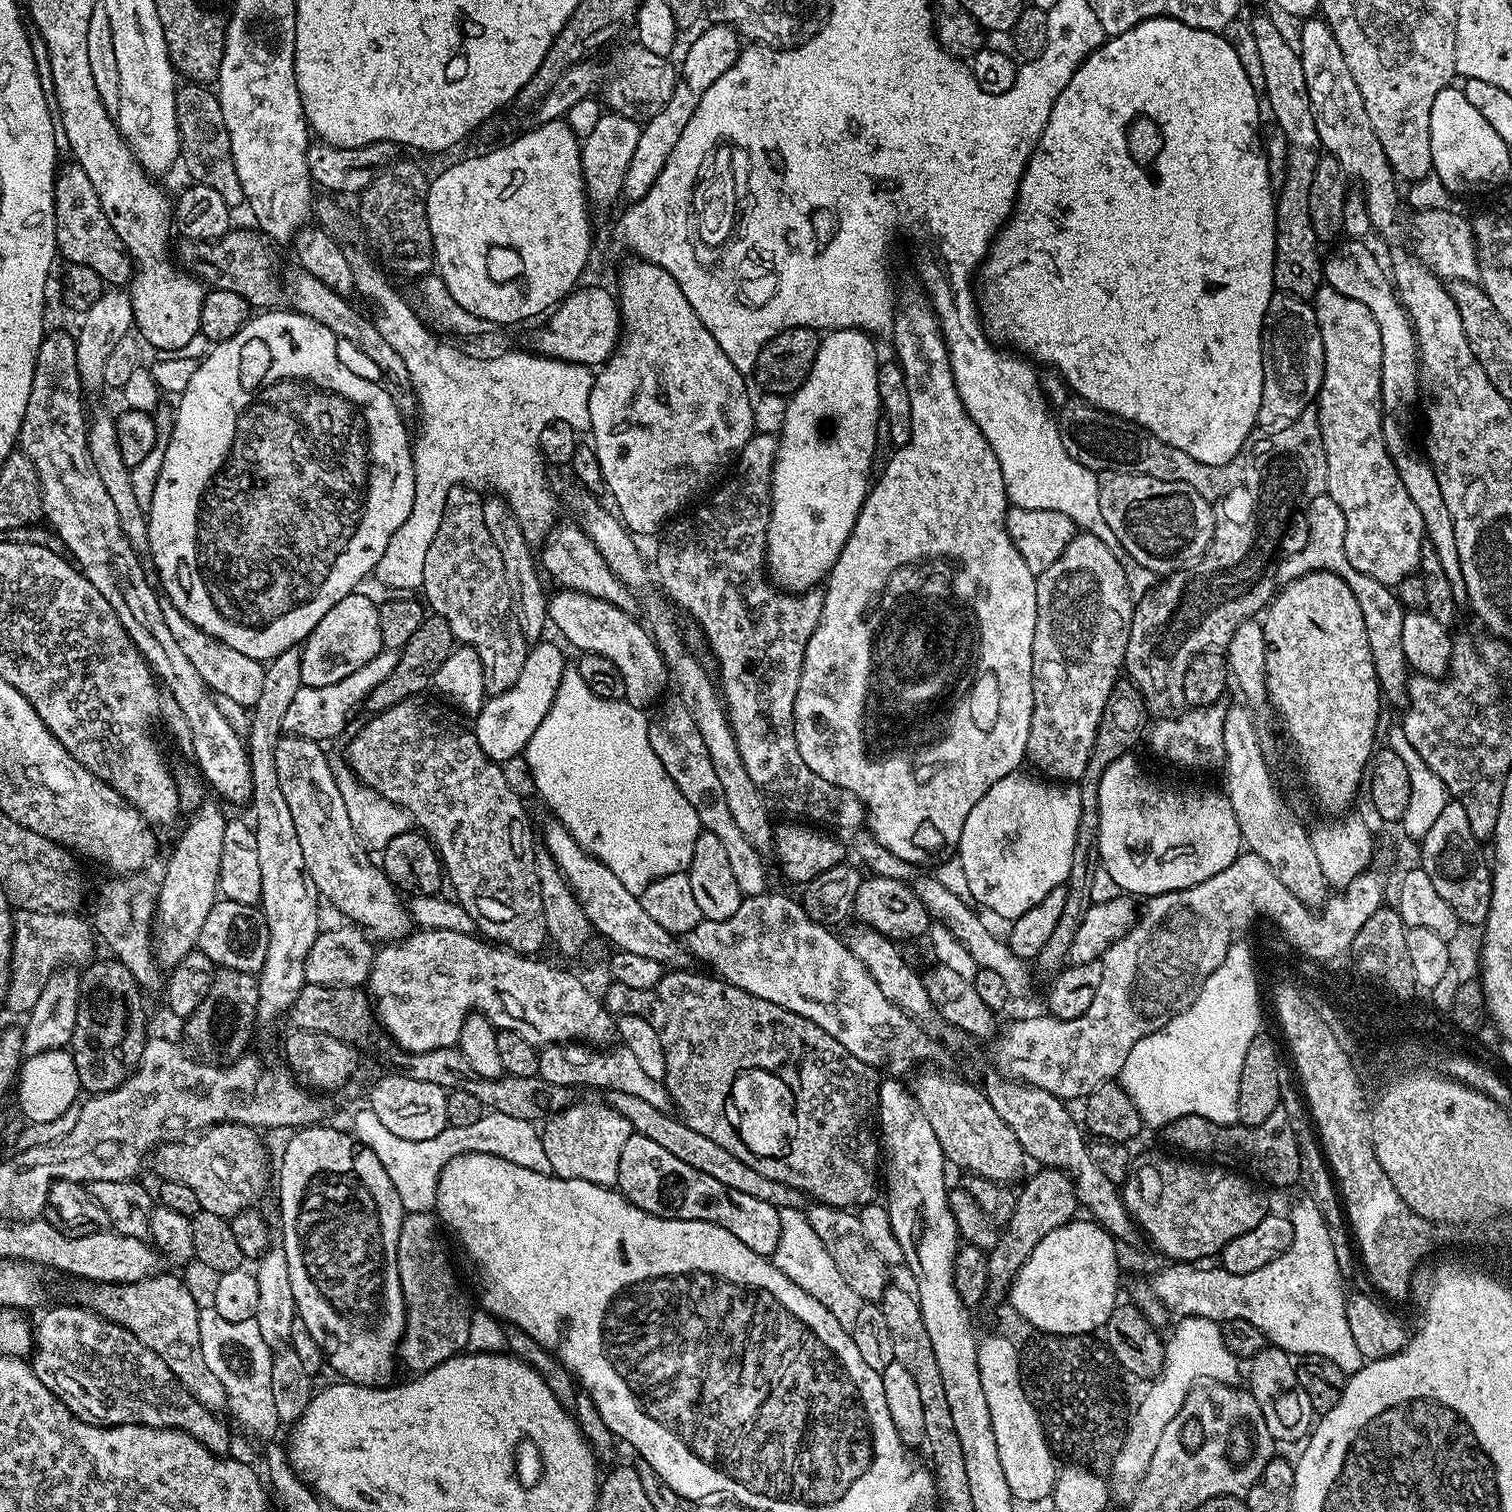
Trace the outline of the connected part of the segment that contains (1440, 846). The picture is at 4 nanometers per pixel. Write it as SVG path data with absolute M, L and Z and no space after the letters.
M1449 799L1442 814L1430 826L1430 831L1419 841L1419 867L1430 874L1430 882L1438 889L1438 895L1450 905L1450 910L1458 914L1461 925L1483 925L1492 909L1492 869L1489 857L1482 849L1482 842L1470 830L1470 814L1466 814L1466 806L1457 800Z

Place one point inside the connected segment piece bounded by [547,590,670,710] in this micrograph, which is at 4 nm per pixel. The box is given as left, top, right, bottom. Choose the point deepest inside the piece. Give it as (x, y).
(591, 624)

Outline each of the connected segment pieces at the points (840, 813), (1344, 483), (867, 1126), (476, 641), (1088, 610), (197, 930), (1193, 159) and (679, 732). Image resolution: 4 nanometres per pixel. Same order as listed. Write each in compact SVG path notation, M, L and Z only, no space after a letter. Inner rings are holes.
M756 432L752 435L750 442L746 442L746 446L742 446L735 457L736 473L701 508L694 509L685 520L677 519L672 522L677 524L667 525L663 533L664 541L656 552L654 572L658 580L664 583L663 591L667 599L677 609L680 607L696 619L697 626L708 639L709 650L720 663L718 688L726 705L733 736L746 771L764 799L774 808L776 806L784 812L796 815L793 817L854 830L865 825L864 804L850 791L829 785L826 778L818 778L818 774L814 774L814 770L810 770L810 766L802 762L802 754L798 754L798 742L794 734L792 715L802 674L803 655L806 654L806 644L822 618L824 594L820 590L809 590L803 594L789 594L778 590L766 571L766 538L772 509L772 471L777 443L777 437L770 433Z
M1322 286L1316 292L1314 307L1324 351L1324 377L1314 407L1316 420L1322 430L1322 446L1326 450L1326 494L1338 502L1342 515L1346 517L1346 558L1350 558L1350 566L1354 566L1354 570L1362 570L1362 574L1374 578L1380 584L1395 586L1419 569L1426 539L1422 516L1407 494L1383 438L1385 412L1380 394L1382 339L1378 322L1361 302L1327 286Z
M668 970L665 971L664 977L650 990L630 990L630 986L622 986L615 982L609 983L609 988L602 992L604 1007L613 1014L620 1016L641 1016L644 1020L649 1020L654 1026L654 1030L658 1030L658 1038L662 1042L662 1050L666 1054L666 1074L663 1078L663 1085L668 1089L668 1099L673 1105L680 1107L678 1116L684 1121L686 1126L692 1130L698 1131L703 1137L710 1138L723 1149L728 1150L730 1154L736 1156L746 1165L750 1165L754 1170L774 1182L786 1183L790 1187L798 1189L804 1193L805 1197L811 1198L813 1201L828 1204L831 1208L846 1208L849 1210L859 1209L865 1204L873 1203L877 1199L876 1184L878 1188L878 1169L882 1164L882 1149L878 1139L878 1109L880 1107L880 1081L881 1073L877 1069L871 1068L870 1065L862 1063L858 1058L854 1058L854 1054L850 1054L846 1050L846 1046L842 1046L842 1042L838 1042L834 1038L830 1038L830 1034L826 1034L826 1030L822 1030L814 1022L810 1022L806 1018L802 1018L798 1014L794 1014L790 1010L786 1010L782 1006L778 1006L774 1002L766 1002L757 996L751 996L746 990L742 990L738 986L728 983L727 980L717 978L715 975L699 976L693 970ZM750 1069L762 1069L770 1071L785 1080L786 1086L793 1092L794 1102L796 1103L796 1124L794 1135L790 1140L790 1147L787 1149L786 1155L776 1157L757 1157L754 1153L746 1148L746 1144L742 1142L739 1135L737 1123L730 1115L730 1099L732 1095L733 1084L743 1071Z
M457 486L446 494L446 506L442 514L442 522L438 526L438 534L434 534L434 542L430 542L430 550L426 550L426 566L424 567L423 599L427 607L435 615L448 619L451 616L469 616L476 624L468 624L468 645L478 654L484 671L484 691L488 696L497 696L514 682L518 682L518 674L522 674L522 662L526 662L526 654L530 644L525 640L518 622L512 616L510 591L506 588L505 571L502 568L501 555L490 538L490 533L483 521L482 496L472 486Z
M1080 532L1062 550L1058 562L1039 573L1036 605L1038 618L1032 647L1034 714L1030 718L1026 760L1037 768L1037 773L1053 781L1076 782L1090 761L1103 710L1122 676L1134 597L1118 558L1110 554L1110 546L1089 532Z
M205 802L187 817L188 825L184 833L176 840L172 853L168 856L168 865L164 868L164 881L161 879L156 893L156 915L154 917L154 955L165 969L170 970L188 952L199 945L202 925L206 922L206 914L216 905L218 899L218 866L222 862L222 834L226 823L226 815L216 804Z
M1159 16L1153 20L1142 22L1122 34L1105 39L1104 43L1099 48L1094 49L1084 60L1084 64L1076 71L1074 78L1070 78L1070 82L1066 82L1066 90L1062 90L1062 94L1058 94L1058 98L1054 102L1054 110L1050 110L1050 122L1046 122L1046 130L1042 130L1042 138L1038 138L1038 142L1028 159L1028 165L1020 183L1020 195L1016 201L1016 207L1012 209L1007 224L1000 229L996 239L992 241L992 247L988 249L988 255L985 256L984 263L978 269L980 319L984 331L993 341L1004 342L1000 340L1008 339L1013 344L1011 347L1017 353L1023 354L1033 361L1041 360L1042 363L1057 368L1061 378L1076 391L1075 395L1085 404L1091 404L1093 408L1098 408L1110 416L1127 420L1129 424L1137 424L1138 427L1146 429L1150 434L1162 438L1162 442L1190 454L1190 458L1198 458L1198 462L1217 466L1229 464L1244 449L1244 445L1249 443L1250 437L1253 435L1251 432L1254 432L1256 428L1258 406L1262 406L1260 331L1264 325L1264 315L1274 295L1277 193L1274 191L1274 184L1272 188L1274 172L1268 167L1268 154L1262 139L1261 103L1262 100L1258 91L1251 85L1250 78L1246 76L1246 71L1242 70L1242 65L1238 62L1238 54L1235 53L1234 46L1224 39L1221 33L1198 30L1194 26L1186 26L1177 20Z
M679 697L669 698L663 699L657 705L649 721L647 733L650 746L653 747L654 754L658 755L662 766L665 766L666 772L670 774L671 780L678 786L678 790L682 790L682 796L686 798L690 806L694 806L701 827L717 835L722 846L725 847L726 855L729 856L730 870L733 871L741 895L760 896L768 888L765 857L752 846L736 825L722 797L718 775L714 771L706 743L702 739L698 726L694 723L692 714Z

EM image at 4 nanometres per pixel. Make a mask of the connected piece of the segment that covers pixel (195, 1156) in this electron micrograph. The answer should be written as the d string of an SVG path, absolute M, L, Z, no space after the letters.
M213 1124L211 1128L203 1129L193 1139L197 1139L193 1144L169 1142L159 1145L151 1153L150 1168L152 1164L160 1180L182 1182L182 1186L190 1186L203 1211L231 1218L254 1204L252 1199L256 1196L256 1179L260 1176L260 1140L256 1136L259 1136L257 1129L245 1124Z

